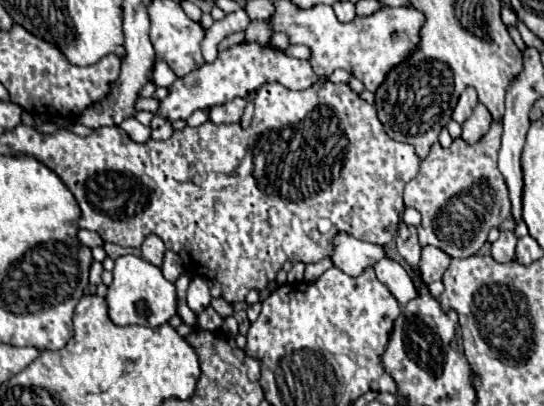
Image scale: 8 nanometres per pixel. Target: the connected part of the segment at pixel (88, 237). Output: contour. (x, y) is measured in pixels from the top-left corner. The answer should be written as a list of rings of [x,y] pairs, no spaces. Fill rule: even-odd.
[[[79,230],[79,240],[89,246],[89,248],[97,248],[97,246],[103,246],[103,240],[97,232],[91,232],[91,230]]]

